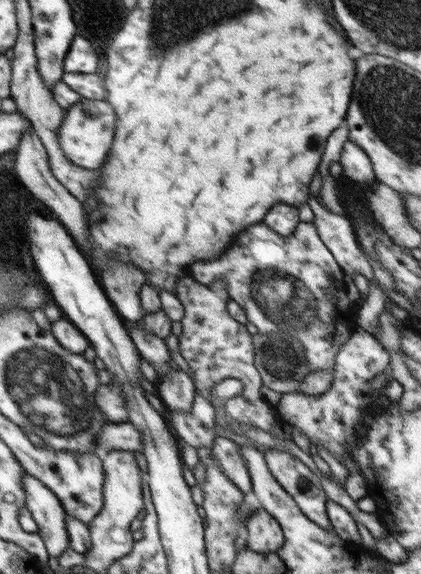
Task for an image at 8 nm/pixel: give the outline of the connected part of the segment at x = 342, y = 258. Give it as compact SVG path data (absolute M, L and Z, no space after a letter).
M317 171L309 185L310 193L307 204L313 211L312 222L316 226L320 240L323 241L324 245L326 245L326 248L330 251L330 253L332 253L332 256L338 263L339 268L343 270L345 275L350 275L353 277L355 273L359 273L360 275L364 276L369 283L374 283L376 287L379 287L382 290L380 282L376 282L376 278L374 278L374 269L370 266L368 259L366 259L365 254L359 247L353 225L350 223L348 217L336 215L336 213L332 213L328 208L322 207L322 204L318 202L316 195L321 192L323 185L324 183L322 176L319 174L319 171Z

